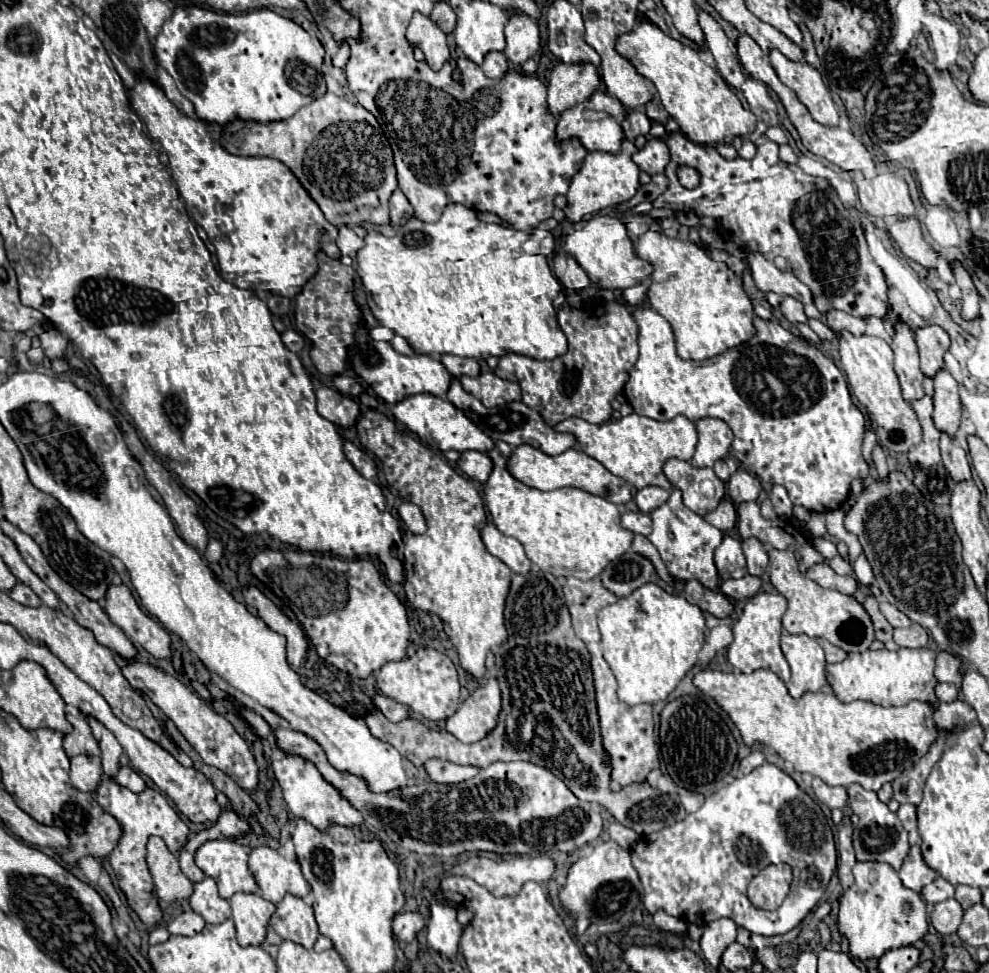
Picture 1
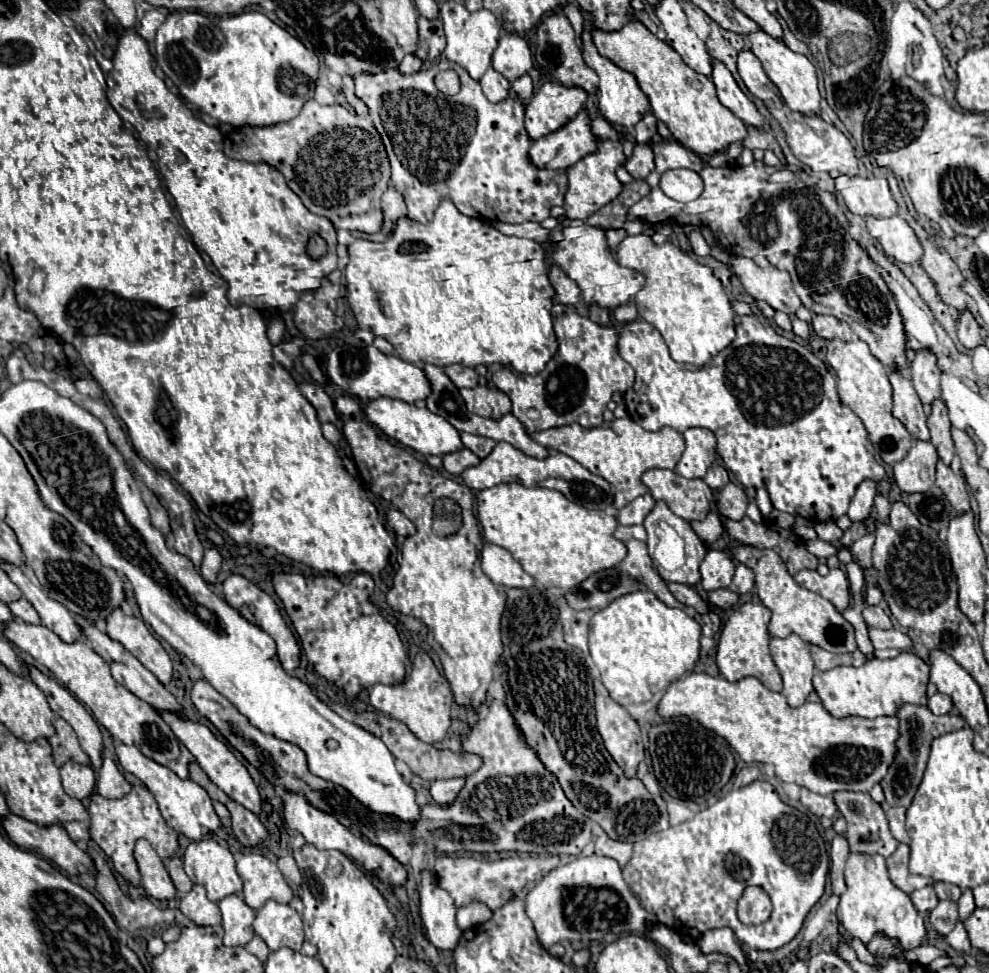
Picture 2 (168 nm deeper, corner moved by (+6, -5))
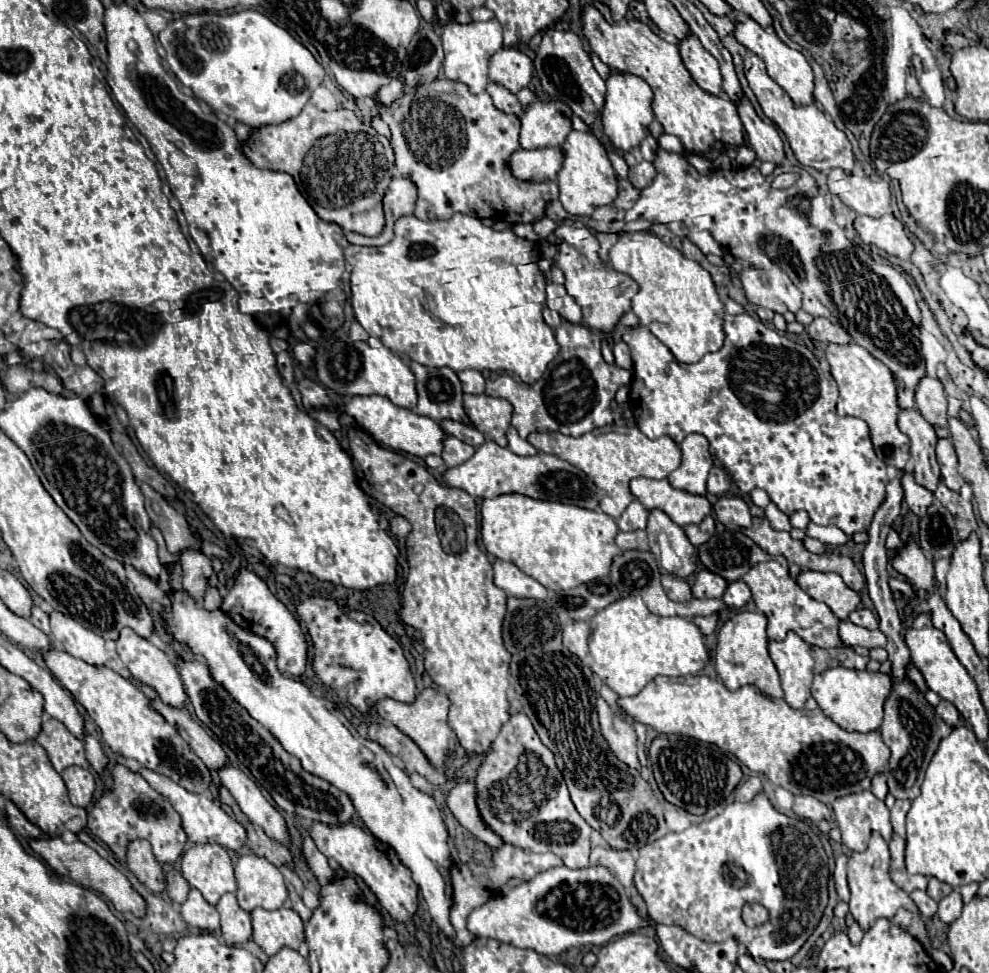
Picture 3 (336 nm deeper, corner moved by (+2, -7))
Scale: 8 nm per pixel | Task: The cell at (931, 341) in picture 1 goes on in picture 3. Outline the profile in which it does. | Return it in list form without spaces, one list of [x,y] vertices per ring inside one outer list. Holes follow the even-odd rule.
[[[924,376],[920,378],[918,386],[916,386],[916,406],[918,410],[924,414],[924,418],[932,424],[932,426],[946,426],[948,418],[946,418],[946,394],[944,394],[944,386],[938,378],[934,376]]]

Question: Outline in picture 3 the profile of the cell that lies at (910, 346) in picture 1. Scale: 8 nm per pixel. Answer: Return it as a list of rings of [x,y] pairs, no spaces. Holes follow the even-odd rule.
[[[904,408],[898,416],[898,428],[910,438],[910,456],[912,468],[918,484],[924,484],[928,490],[934,490],[940,480],[940,468],[934,456],[936,434],[930,422],[916,408]]]

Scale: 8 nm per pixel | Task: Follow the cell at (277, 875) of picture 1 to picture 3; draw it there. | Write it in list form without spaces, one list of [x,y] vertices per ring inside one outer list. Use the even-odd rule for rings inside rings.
[[[242,854],[234,872],[238,880],[236,896],[242,910],[276,910],[286,902],[288,888],[284,884],[282,872],[266,858],[256,854]]]

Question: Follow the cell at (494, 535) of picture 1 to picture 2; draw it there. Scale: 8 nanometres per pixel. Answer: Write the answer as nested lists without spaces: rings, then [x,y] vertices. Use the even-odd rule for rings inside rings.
[[[484,544],[482,550],[482,570],[484,574],[506,588],[532,588],[534,578],[522,570],[522,566],[512,558],[512,554],[500,546]]]

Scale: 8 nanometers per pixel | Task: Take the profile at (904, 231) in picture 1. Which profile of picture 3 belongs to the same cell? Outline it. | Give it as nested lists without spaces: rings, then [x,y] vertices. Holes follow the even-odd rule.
[[[884,214],[880,218],[858,216],[854,220],[854,228],[866,244],[874,244],[890,256],[910,260],[914,252],[914,244],[908,238],[906,226],[898,218],[894,218],[894,214]]]

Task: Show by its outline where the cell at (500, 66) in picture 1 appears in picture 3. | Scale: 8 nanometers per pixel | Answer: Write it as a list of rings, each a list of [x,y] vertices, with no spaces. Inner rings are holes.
[[[488,82],[486,92],[492,96],[492,102],[494,102],[494,106],[496,106],[498,110],[508,112],[508,114],[516,114],[516,116],[522,114],[522,106],[520,106],[516,94],[512,94],[512,92],[510,92],[508,88],[504,88],[502,84],[498,84],[498,82]]]

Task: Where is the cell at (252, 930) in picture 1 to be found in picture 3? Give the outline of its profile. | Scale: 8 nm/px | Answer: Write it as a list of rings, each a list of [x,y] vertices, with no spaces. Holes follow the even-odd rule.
[[[224,894],[216,904],[222,924],[222,936],[228,946],[240,946],[252,938],[252,918],[250,912],[238,906],[234,894]]]

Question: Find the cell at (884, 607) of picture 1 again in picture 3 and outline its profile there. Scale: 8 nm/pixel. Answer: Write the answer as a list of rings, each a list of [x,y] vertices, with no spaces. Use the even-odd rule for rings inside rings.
[[[858,608],[848,618],[856,626],[864,626],[864,628],[870,628],[870,630],[876,630],[878,628],[878,620],[876,620],[876,616],[868,608]]]

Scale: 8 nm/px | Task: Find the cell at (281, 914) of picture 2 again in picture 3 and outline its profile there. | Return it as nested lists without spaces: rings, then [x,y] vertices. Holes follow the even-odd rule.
[[[256,908],[250,914],[254,930],[252,938],[268,956],[274,956],[284,946],[298,950],[298,946],[304,942],[304,924],[292,908]]]

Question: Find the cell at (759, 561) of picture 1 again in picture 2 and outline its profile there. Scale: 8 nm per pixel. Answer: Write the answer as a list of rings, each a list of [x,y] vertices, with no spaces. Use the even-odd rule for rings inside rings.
[[[738,564],[736,566],[736,574],[732,578],[732,584],[728,586],[732,592],[736,594],[746,594],[754,588],[754,574],[750,568],[746,568],[744,564]]]

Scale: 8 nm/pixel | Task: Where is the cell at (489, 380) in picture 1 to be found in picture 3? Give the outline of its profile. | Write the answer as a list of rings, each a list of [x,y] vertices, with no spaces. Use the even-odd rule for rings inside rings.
[[[464,394],[464,408],[470,422],[496,444],[506,446],[506,430],[510,426],[512,406],[504,398],[492,398],[488,394]]]

